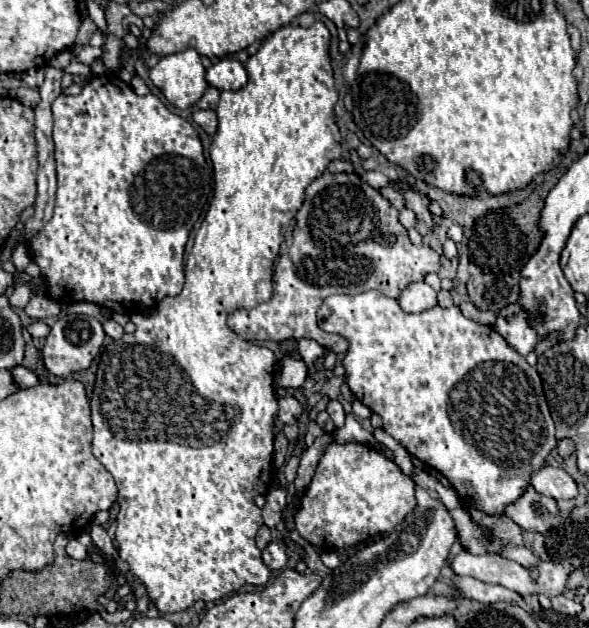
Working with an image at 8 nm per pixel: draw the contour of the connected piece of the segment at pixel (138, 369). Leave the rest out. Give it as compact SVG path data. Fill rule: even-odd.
M314 22L310 28L300 26L282 26L278 28L270 38L264 40L260 50L250 56L246 62L248 70L248 84L236 92L222 92L220 102L216 108L218 114L218 130L210 144L210 160L214 166L214 198L210 202L208 214L198 228L194 236L192 252L186 260L186 282L178 296L164 298L156 314L148 318L132 316L132 322L136 324L134 334L124 334L120 340L112 340L104 346L98 372L96 372L96 384L92 392L92 424L94 424L94 442L92 450L94 456L104 464L104 468L114 476L118 486L118 528L116 528L116 542L120 556L130 564L130 572L140 578L140 582L146 586L148 594L152 596L156 608L160 612L180 612L190 608L196 600L212 602L220 600L226 594L232 594L240 590L246 584L264 586L268 584L272 570L264 566L260 558L260 550L254 544L254 536L264 524L260 508L254 504L254 498L258 494L266 494L272 480L272 456L274 456L274 420L278 414L278 402L274 394L274 372L276 372L276 358L274 352L256 346L244 338L240 338L232 328L228 328L228 316L236 310L252 310L258 302L268 302L272 298L272 270L274 262L280 250L280 244L284 240L282 236L282 224L290 222L294 214L300 210L304 202L304 190L310 186L314 178L318 178L326 166L340 158L342 154L342 136L336 126L336 122L330 118L330 112L334 104L338 102L338 92L334 86L334 76L330 68L328 58L328 42L330 32L322 22Z

